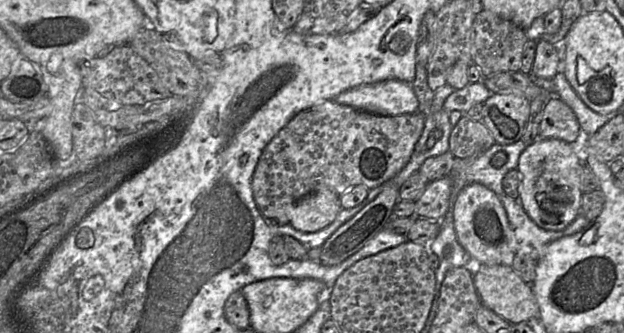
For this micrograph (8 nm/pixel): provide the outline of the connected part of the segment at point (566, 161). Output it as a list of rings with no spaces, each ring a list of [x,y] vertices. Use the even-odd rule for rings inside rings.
[[[539,138],[522,152],[517,166],[521,173],[517,200],[539,227],[563,230],[581,212],[581,168],[576,148],[559,139]]]

